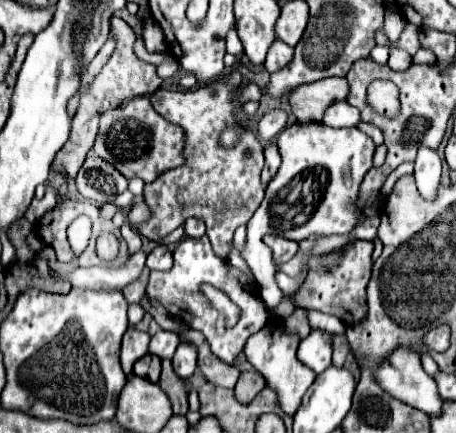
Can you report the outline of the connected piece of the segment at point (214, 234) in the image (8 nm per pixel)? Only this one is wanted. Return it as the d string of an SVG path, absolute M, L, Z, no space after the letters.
M232 70L224 82L212 82L210 86L186 92L158 88L150 96L154 110L162 118L186 130L186 162L164 172L144 188L144 198L152 210L152 218L142 224L138 232L148 240L162 242L162 238L176 230L186 218L202 218L214 252L226 260L234 228L246 224L262 204L264 186L260 184L260 172L264 168L264 154L256 134L244 128L240 142L234 148L222 148L218 140L224 128L236 124L232 90L240 86L240 80L240 72Z

